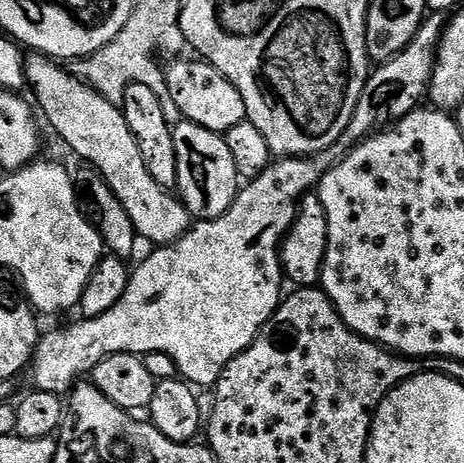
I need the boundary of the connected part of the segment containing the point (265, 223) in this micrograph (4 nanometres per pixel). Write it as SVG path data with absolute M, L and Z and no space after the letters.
M336 145L329 146L328 149L323 150L322 153L309 158L278 158L277 160L271 161L270 167L266 169L259 178L249 179L249 181L239 189L238 195L234 198L234 203L228 208L228 212L224 212L224 216L195 221L182 238L178 238L175 242L169 242L167 246L159 246L151 249L151 254L148 255L138 267L136 265L133 267L130 279L128 280L128 288L124 288L124 296L120 300L120 304L116 304L116 308L108 308L108 312L104 312L104 316L82 318L78 320L75 326L66 326L63 330L52 331L51 334L43 333L41 337L39 337L38 347L34 349L32 359L32 371L34 370L33 389L52 392L59 396L66 396L74 389L79 380L93 375L96 364L100 364L100 360L104 360L113 354L137 354L143 356L152 352L164 352L164 356L172 356L179 375L195 387L217 387L226 365L236 356L240 356L240 352L247 350L250 345L258 339L258 333L261 332L262 326L278 311L278 303L281 302L284 297L284 289L282 290L284 275L282 272L282 256L280 253L282 241L286 239L286 233L290 231L290 226L294 223L294 217L298 214L298 207L302 199L317 187L318 183L322 180L322 175L342 159L343 153L343 147Z

